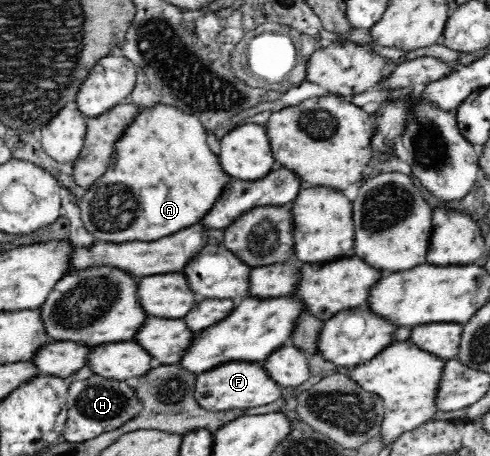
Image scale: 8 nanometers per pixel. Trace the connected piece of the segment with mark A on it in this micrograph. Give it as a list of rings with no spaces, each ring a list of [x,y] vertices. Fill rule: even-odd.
[[[151,107],[149,113],[139,115],[135,123],[125,131],[123,139],[119,139],[115,145],[115,163],[107,169],[105,175],[90,185],[78,202],[80,218],[87,231],[101,243],[157,241],[203,219],[205,207],[207,211],[213,209],[221,197],[217,193],[225,189],[231,179],[228,173],[225,173],[225,177],[219,177],[221,173],[225,171],[219,163],[219,157],[215,157],[207,145],[207,129],[195,115],[187,115],[173,107]]]

